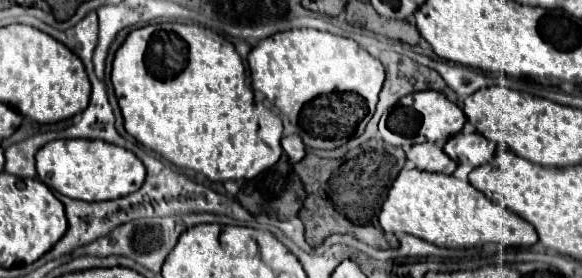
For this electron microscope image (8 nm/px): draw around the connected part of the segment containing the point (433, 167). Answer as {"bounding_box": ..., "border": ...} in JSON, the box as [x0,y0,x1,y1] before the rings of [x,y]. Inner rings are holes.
{"bounding_box":[407,142,457,174],"border":[[[425,142],[425,144],[413,144],[407,150],[407,160],[415,164],[415,168],[419,170],[427,170],[427,172],[443,172],[443,174],[453,174],[457,164],[453,160],[449,160],[449,156],[445,156],[443,150],[439,150],[437,146]]]}

